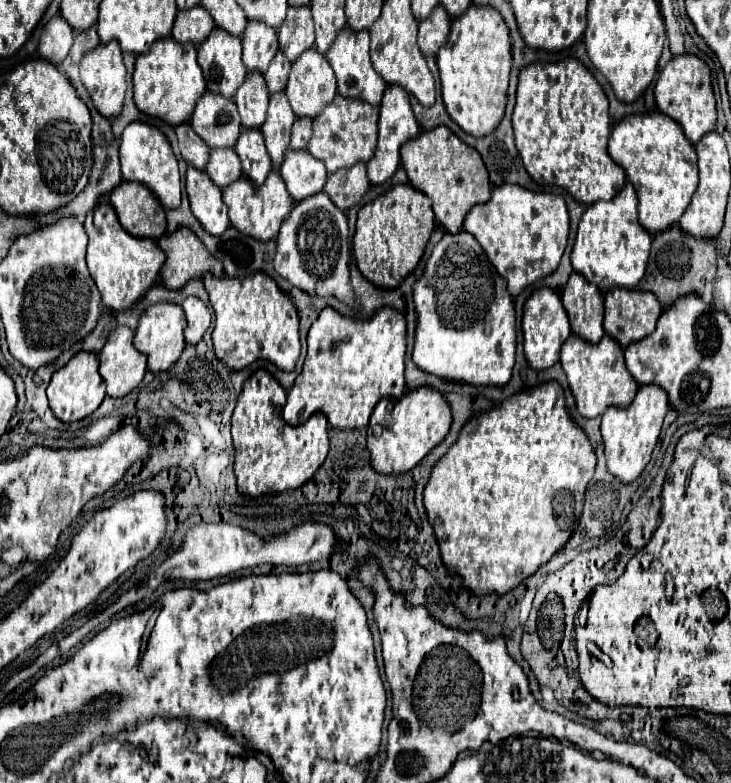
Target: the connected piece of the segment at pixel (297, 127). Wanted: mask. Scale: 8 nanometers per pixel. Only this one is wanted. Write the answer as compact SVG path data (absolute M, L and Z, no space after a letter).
M297 118L291 130L291 148L305 150L309 138L311 138L311 118Z

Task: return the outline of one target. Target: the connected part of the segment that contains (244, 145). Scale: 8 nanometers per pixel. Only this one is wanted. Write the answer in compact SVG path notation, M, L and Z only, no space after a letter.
M243 128L239 142L235 144L235 152L241 158L243 172L255 182L255 186L261 186L273 168L271 156L267 154L267 148L265 148L263 132L259 128L257 130Z

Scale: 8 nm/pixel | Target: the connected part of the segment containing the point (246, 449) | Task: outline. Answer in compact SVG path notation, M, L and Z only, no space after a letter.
M257 370L243 384L243 392L233 412L233 446L235 446L235 476L241 494L261 496L279 494L303 486L323 464L329 450L329 422L325 414L313 414L309 424L289 426L283 422L285 388L267 372Z

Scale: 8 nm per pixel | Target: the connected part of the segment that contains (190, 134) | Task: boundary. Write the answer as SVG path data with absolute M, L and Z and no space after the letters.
M189 122L179 124L177 128L177 138L179 138L179 152L187 164L191 164L197 170L203 170L207 160L209 160L209 146L193 132Z

